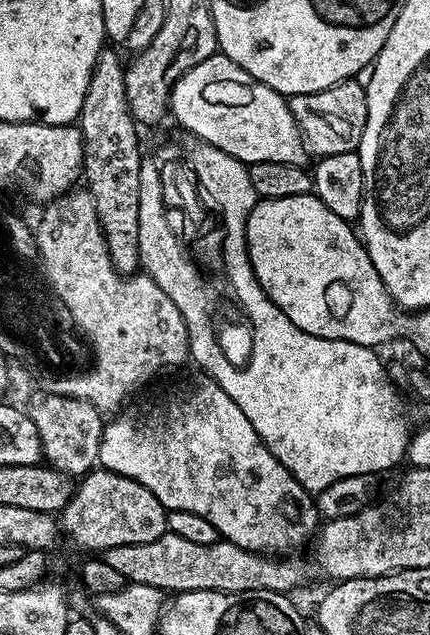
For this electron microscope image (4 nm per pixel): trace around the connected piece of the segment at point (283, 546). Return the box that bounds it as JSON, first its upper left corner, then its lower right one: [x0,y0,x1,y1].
[98,379,320,555]

